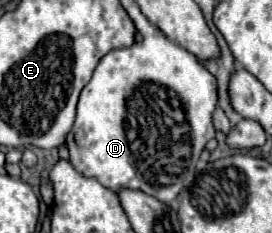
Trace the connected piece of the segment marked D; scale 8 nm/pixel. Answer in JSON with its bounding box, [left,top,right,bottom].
[66,26,218,204]

